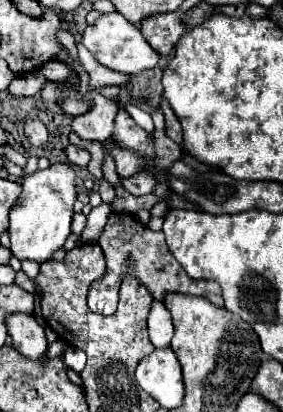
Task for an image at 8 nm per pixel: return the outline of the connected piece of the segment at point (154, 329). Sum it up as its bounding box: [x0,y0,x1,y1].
[148,301,174,347]

